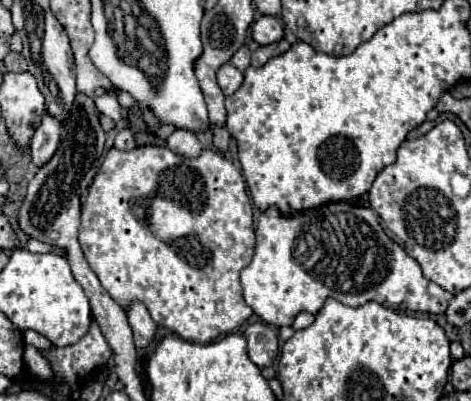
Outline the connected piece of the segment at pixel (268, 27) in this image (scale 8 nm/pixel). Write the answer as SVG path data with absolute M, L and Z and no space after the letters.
M261 16L259 20L253 22L251 36L259 46L267 46L267 44L273 44L283 38L283 26L273 16Z

